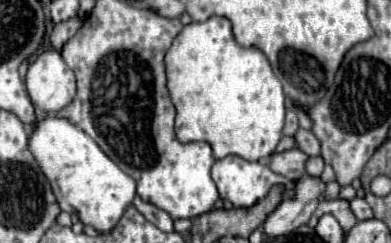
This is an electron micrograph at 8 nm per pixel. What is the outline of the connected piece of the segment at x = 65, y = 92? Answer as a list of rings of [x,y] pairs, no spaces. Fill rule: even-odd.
[[[47,50],[31,62],[27,70],[27,90],[37,108],[57,112],[75,96],[75,74],[59,52]]]

